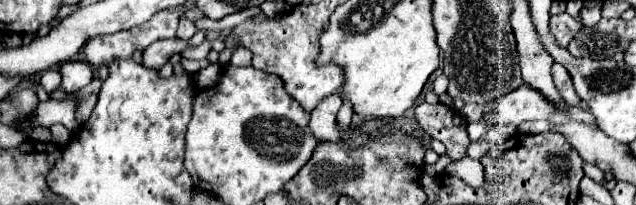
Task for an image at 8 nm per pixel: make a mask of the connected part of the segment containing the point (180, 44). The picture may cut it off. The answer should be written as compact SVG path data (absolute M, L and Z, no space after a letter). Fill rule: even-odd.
M197 30L189 40L183 40L177 36L169 38L169 40L157 40L143 52L143 66L159 70L169 60L169 56L173 56L177 52L181 54L185 48L195 48L203 40L205 40L205 30Z

